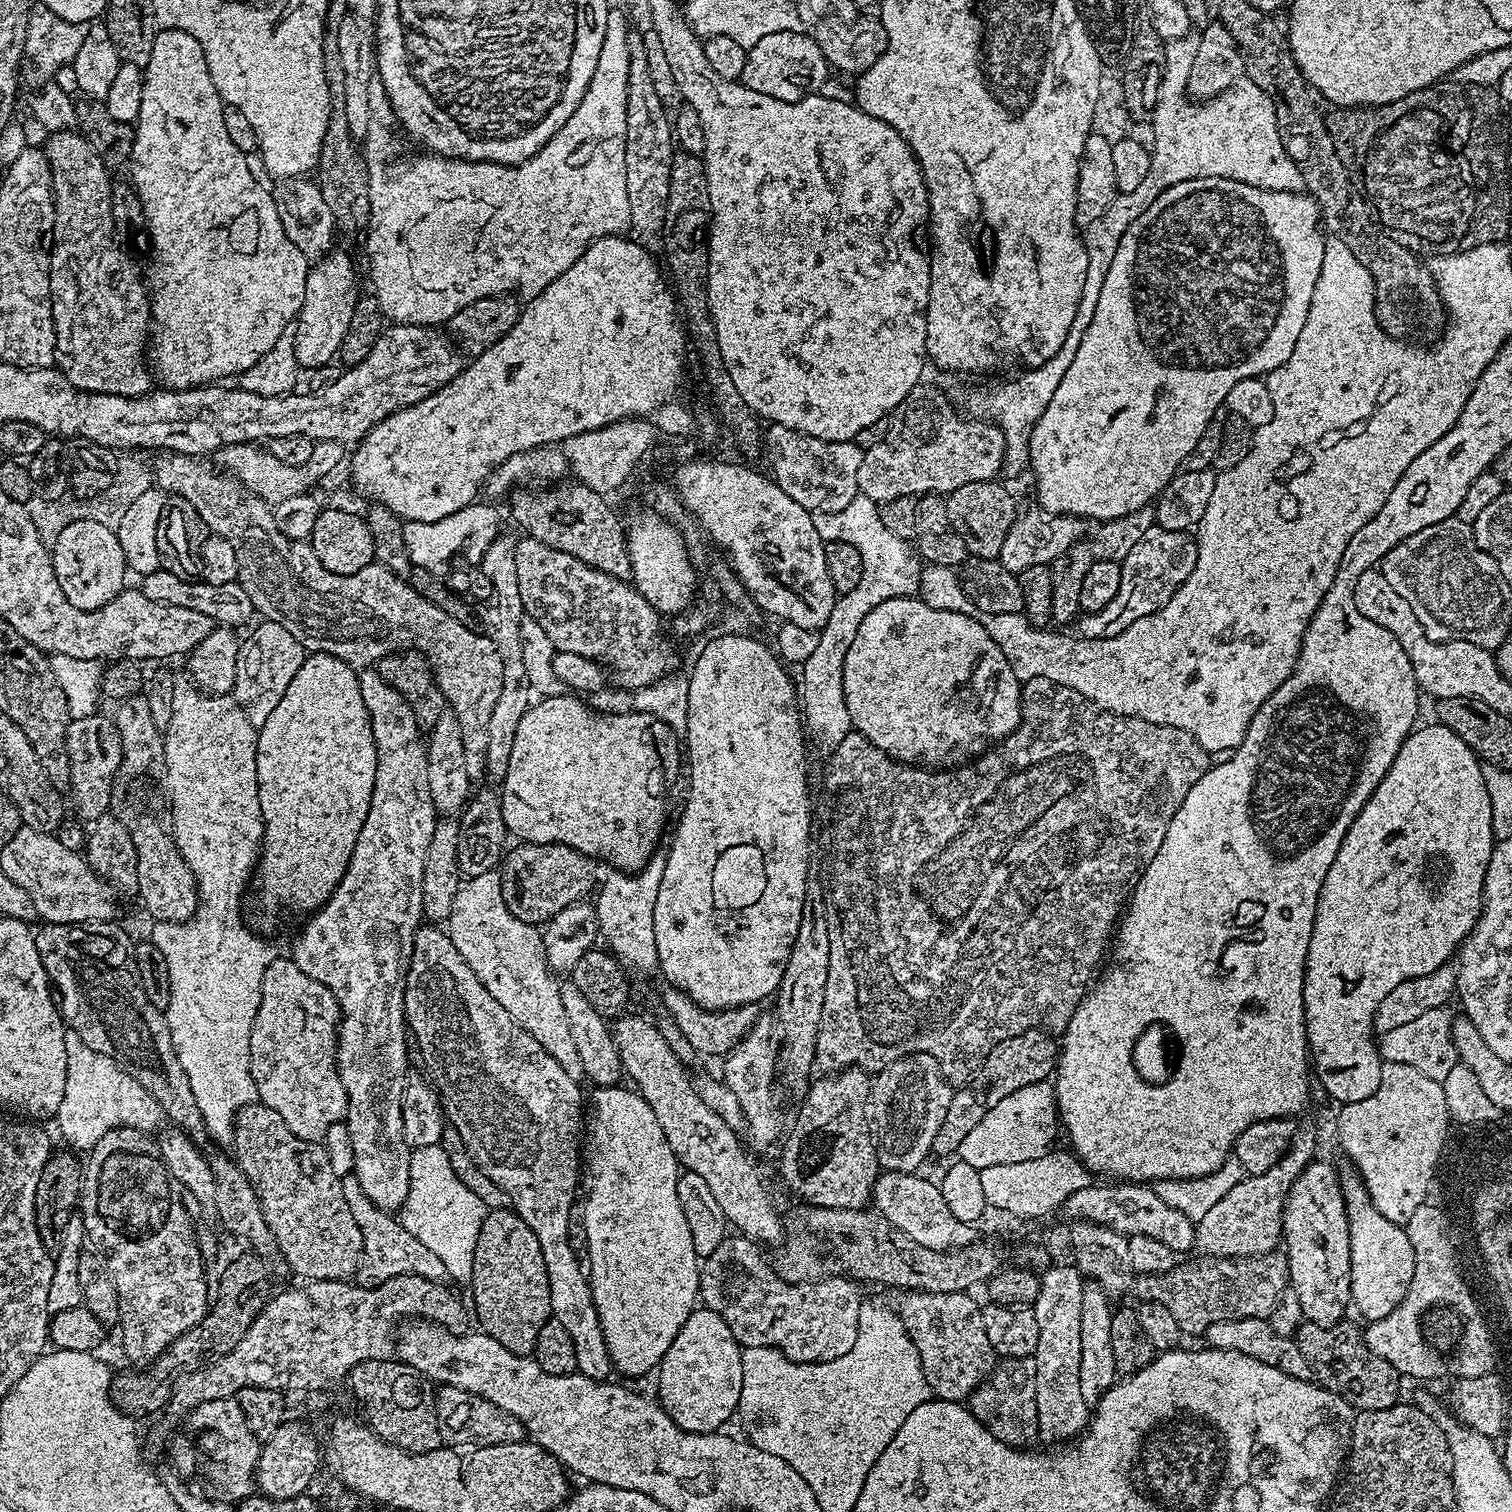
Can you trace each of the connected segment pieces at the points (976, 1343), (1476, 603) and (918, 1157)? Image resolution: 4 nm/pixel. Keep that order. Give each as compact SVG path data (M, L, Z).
M909 1291L898 1305L901 1321L916 1344L929 1393L938 1400L967 1401L987 1380L998 1357L986 1338L981 1305L968 1292L934 1294Z
M1453 518L1426 526L1426 530L1418 530L1418 534L1410 534L1410 538L1388 551L1378 565L1378 571L1402 598L1406 598L1406 602L1410 602L1410 610L1414 610L1431 640L1465 640L1489 650L1499 649L1505 643L1506 636L1502 629L1496 628L1496 619L1504 608L1506 581L1498 570L1498 562L1476 546L1471 524Z
M914 1052L911 1056L904 1056L895 1060L893 1064L885 1064L875 1073L870 1084L868 1107L866 1115L872 1134L872 1145L876 1148L876 1157L881 1169L890 1172L915 1173L916 1168L932 1152L932 1143L938 1134L938 1126L946 1119L946 1110L950 1107L954 1088L944 1079L940 1064L930 1058L928 1052Z

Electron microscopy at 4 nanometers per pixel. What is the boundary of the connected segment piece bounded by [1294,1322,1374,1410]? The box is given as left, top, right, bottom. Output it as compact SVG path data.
M1304 1322L1296 1329L1294 1339L1302 1358L1306 1358L1308 1367L1314 1373L1315 1383L1338 1394L1353 1409L1359 1410L1362 1406L1374 1406L1374 1396L1360 1394L1360 1348L1364 1344L1356 1344L1356 1336L1361 1329L1348 1323L1341 1322L1323 1328Z

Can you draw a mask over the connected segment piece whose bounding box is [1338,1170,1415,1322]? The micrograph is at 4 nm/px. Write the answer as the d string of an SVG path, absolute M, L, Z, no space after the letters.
M1341 1171L1338 1177L1350 1232L1350 1304L1364 1322L1371 1322L1386 1318L1406 1298L1414 1278L1414 1247L1401 1225L1378 1214L1359 1175L1347 1171Z

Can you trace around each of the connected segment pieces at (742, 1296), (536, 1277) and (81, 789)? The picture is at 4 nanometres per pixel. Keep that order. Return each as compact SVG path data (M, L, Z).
M736 1234L725 1238L714 1250L714 1254L703 1257L700 1270L700 1295L703 1307L714 1310L730 1326L730 1334L734 1334L736 1343L748 1347L772 1347L794 1363L818 1364L826 1363L824 1356L841 1358L849 1353L850 1346L858 1333L858 1316L862 1298L856 1293L857 1285L851 1279L836 1274L831 1278L813 1280L811 1284L795 1285L796 1292L791 1296L790 1286L776 1274L775 1267L764 1261L753 1241L743 1235Z
M511 1207L485 1211L482 1230L478 1230L478 1242L474 1246L472 1267L472 1308L476 1311L479 1331L485 1332L494 1342L502 1342L506 1350L519 1356L531 1356L538 1342L538 1330L552 1316L550 1302L550 1278L546 1274L546 1262L542 1258L542 1246L538 1246L538 1234L526 1226L526 1222Z
M103 714L69 719L64 734L64 751L68 760L68 784L72 787L72 804L85 822L98 819L109 811L108 799L112 779L120 765L120 735L111 719Z

